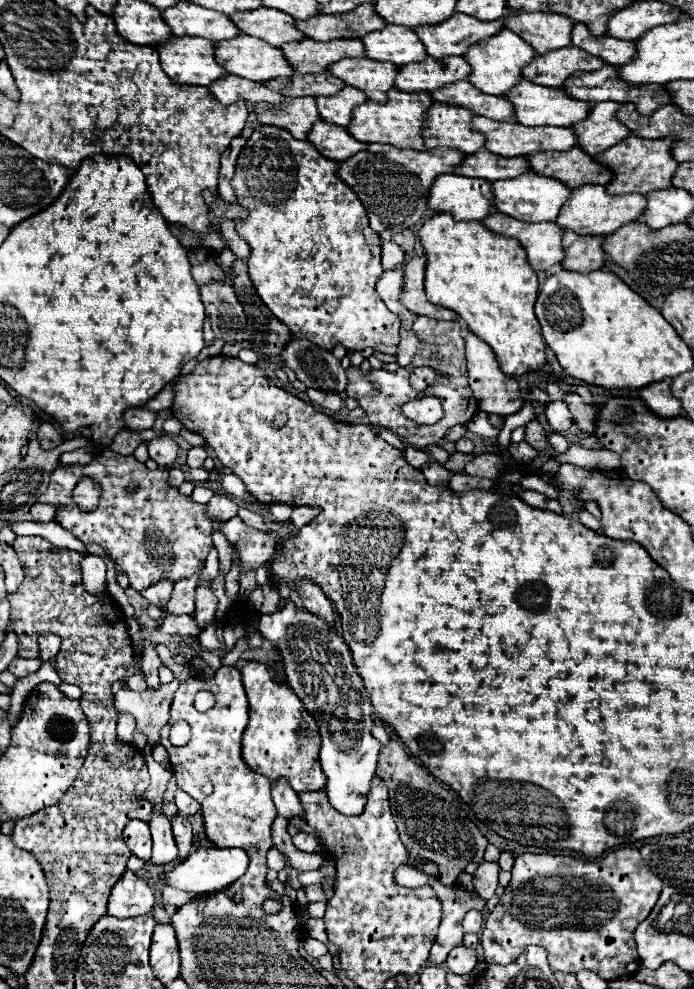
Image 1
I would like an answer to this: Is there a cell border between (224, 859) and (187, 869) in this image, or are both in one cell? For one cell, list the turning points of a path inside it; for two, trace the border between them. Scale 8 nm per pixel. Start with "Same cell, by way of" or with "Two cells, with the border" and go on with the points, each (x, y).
Same cell, by way of (206, 866)

